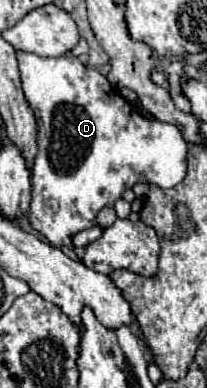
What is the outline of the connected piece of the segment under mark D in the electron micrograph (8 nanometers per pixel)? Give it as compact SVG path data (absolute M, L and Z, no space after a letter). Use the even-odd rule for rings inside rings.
M17 51L17 61L25 101L29 101L37 119L39 143L39 153L31 171L33 199L29 221L49 239L49 243L55 247L71 245L71 239L79 231L97 225L97 213L103 207L113 207L115 201L121 199L123 191L131 189L135 183L153 183L161 189L171 189L183 181L187 173L189 143L175 125L161 123L157 119L151 121L139 115L99 71L81 65L73 55L45 59Z

